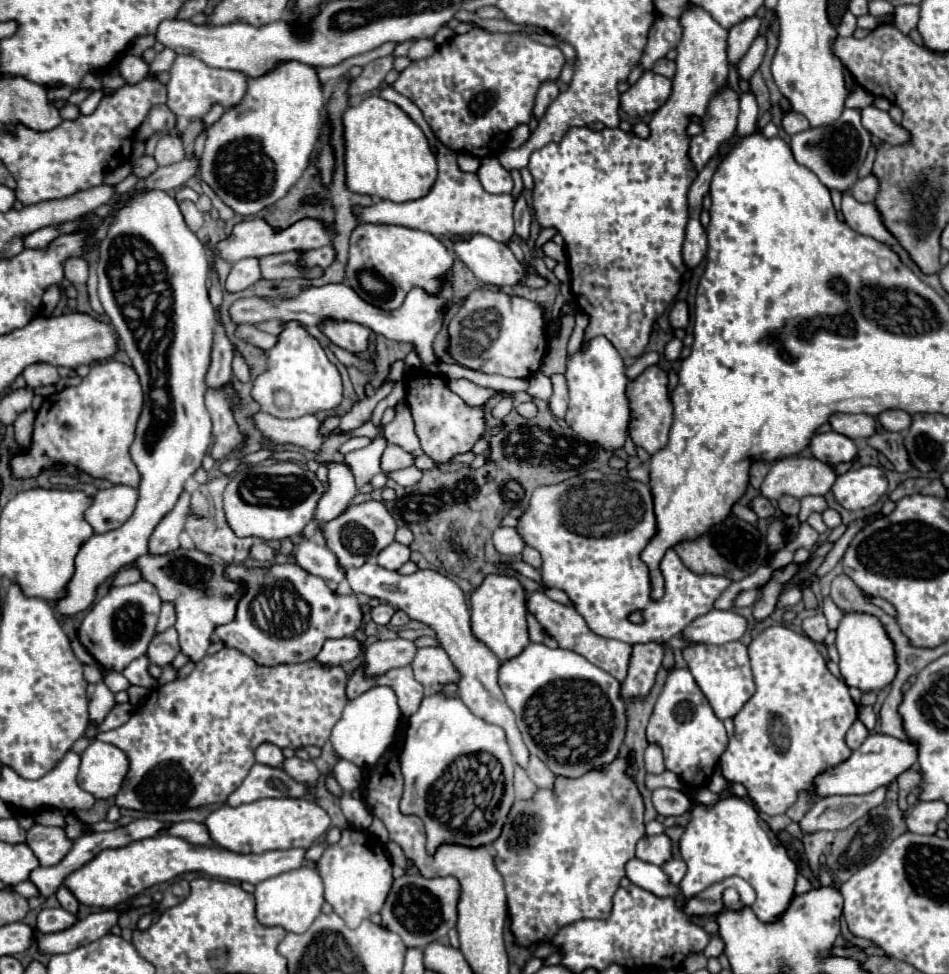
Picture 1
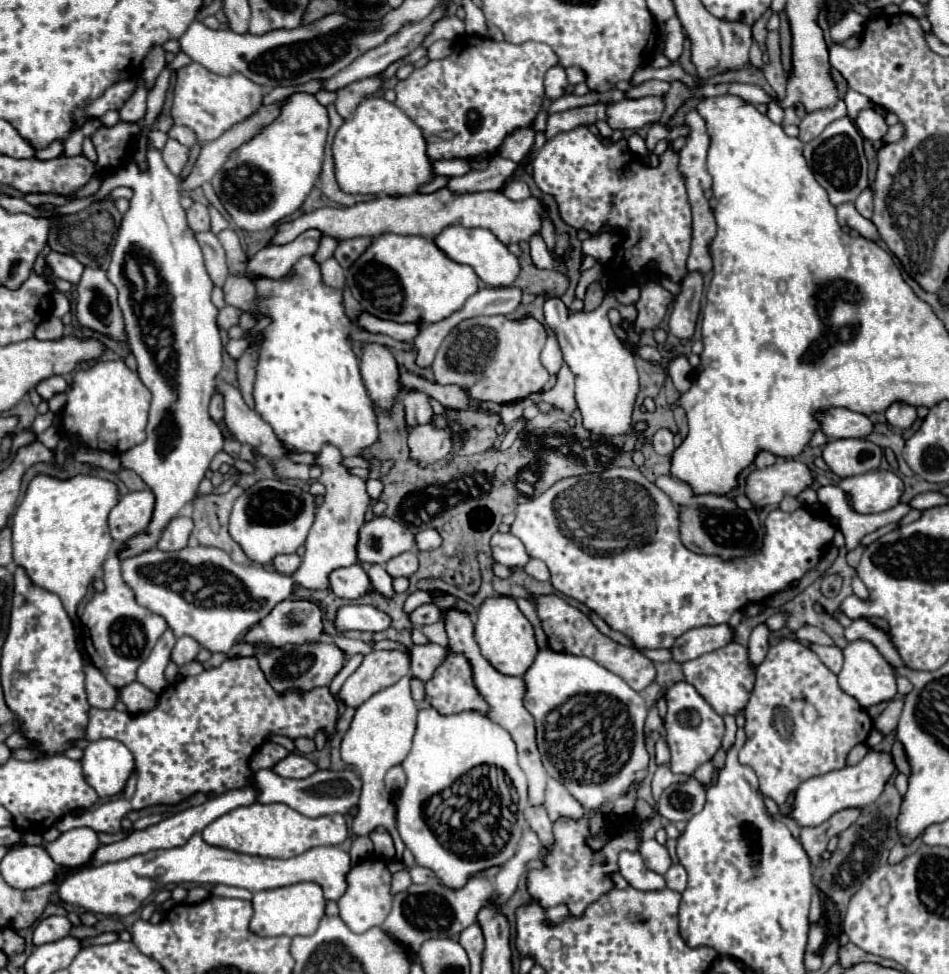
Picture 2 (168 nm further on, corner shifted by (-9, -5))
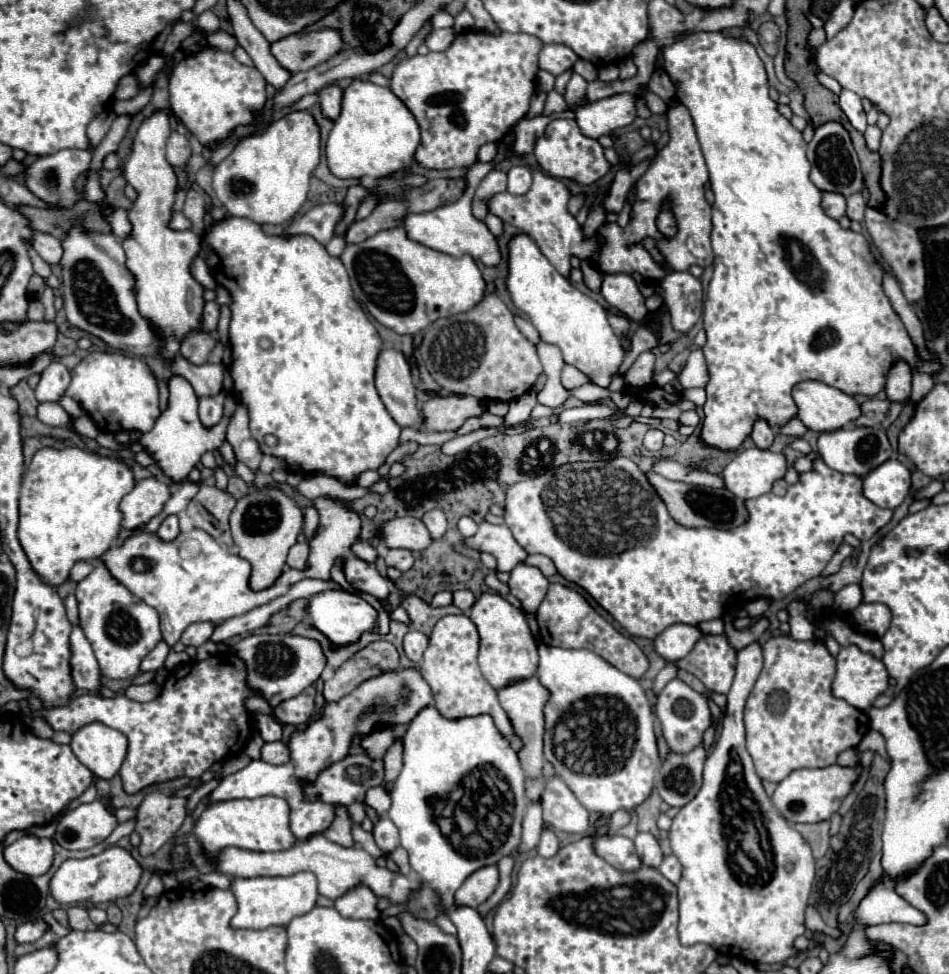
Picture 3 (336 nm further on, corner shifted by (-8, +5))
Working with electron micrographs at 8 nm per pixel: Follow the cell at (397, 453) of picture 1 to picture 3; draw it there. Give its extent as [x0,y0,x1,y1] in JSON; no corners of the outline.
[421,396,485,432]

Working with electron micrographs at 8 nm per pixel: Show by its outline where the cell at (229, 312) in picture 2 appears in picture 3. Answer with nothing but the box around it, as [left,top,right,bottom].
[201,302,221,332]

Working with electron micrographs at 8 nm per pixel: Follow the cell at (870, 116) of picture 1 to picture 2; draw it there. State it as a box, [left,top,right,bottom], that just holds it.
[856,108,888,142]

